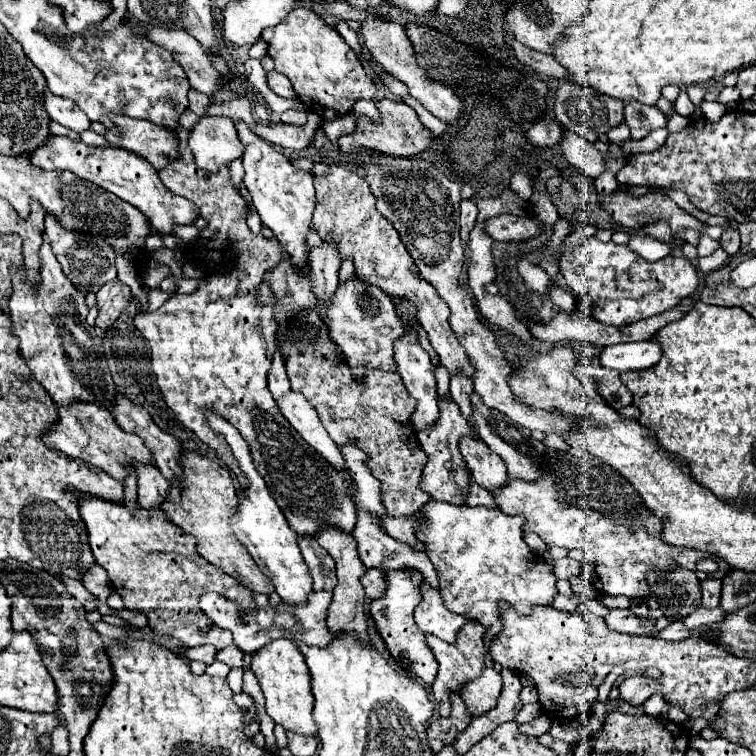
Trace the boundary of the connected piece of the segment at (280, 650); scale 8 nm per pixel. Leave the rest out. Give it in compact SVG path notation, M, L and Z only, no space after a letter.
M278 639L252 657L250 669L254 671L260 683L260 689L266 699L266 713L274 719L274 723L282 725L286 731L304 737L314 737L316 735L316 723L312 719L314 695L308 679L308 665L304 663L304 655L300 655L300 649L288 639Z

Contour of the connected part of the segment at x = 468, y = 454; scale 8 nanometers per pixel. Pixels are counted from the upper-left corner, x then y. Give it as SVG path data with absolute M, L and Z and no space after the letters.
M470 435L460 439L460 453L466 459L472 479L480 487L484 487L486 491L504 487L504 483L508 481L506 465L494 451L490 451L484 441L474 441Z

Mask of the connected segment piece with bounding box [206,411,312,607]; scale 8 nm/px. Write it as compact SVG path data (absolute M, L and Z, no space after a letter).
M208 411L206 417L208 417L212 429L216 429L218 433L222 433L226 437L226 441L232 449L232 455L236 457L242 473L250 481L250 487L242 491L238 513L232 517L232 531L236 533L240 543L248 549L248 553L252 555L252 559L256 561L260 571L272 579L276 593L282 597L282 601L290 607L304 605L308 601L308 595L312 593L312 577L310 577L310 569L304 563L302 553L298 549L298 535L288 527L280 507L270 497L268 487L264 483L264 479L260 477L260 473L256 471L252 457L250 457L250 449L246 447L246 441L238 433L238 429L234 425L230 425L226 419L222 419L220 415L216 415L214 411Z

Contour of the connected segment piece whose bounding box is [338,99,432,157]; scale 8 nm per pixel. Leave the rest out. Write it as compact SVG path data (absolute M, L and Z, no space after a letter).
M380 99L376 105L382 113L380 123L370 125L366 119L358 119L358 131L354 135L346 135L338 141L338 145L344 153L358 153L362 149L372 149L372 151L378 151L384 155L408 157L408 155L416 155L430 147L432 133L420 123L420 119L412 107L408 107L404 101L396 101L396 99Z

